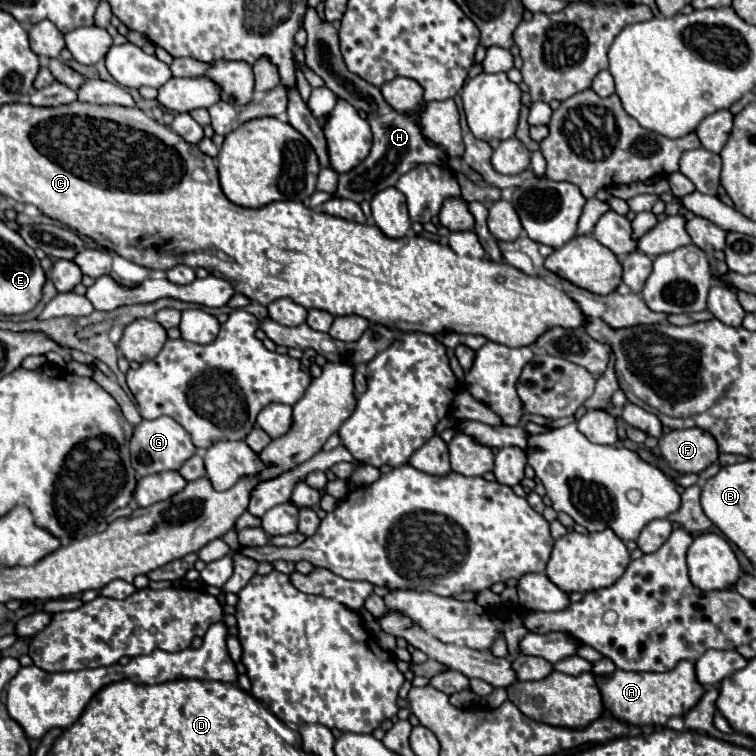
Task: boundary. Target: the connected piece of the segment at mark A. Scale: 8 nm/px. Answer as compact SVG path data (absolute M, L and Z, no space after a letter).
M679 662L673 670L667 672L627 672L615 670L609 676L595 676L595 682L601 690L603 704L611 714L627 726L665 726L673 716L685 716L703 696L703 686L695 678L693 662Z

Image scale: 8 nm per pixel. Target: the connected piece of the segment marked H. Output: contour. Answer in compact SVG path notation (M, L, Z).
M307 8L305 20L303 20L303 28L307 32L307 44L305 44L305 64L311 72L315 72L329 90L333 90L337 94L337 98L347 100L353 108L359 108L367 114L367 122L371 126L373 132L373 148L371 154L351 172L347 174L339 174L339 186L337 186L337 194L339 198L349 198L353 202L363 202L363 200L371 200L377 192L395 186L399 176L409 172L411 168L419 166L419 164L445 164L447 154L441 148L429 146L421 134L421 126L419 126L419 114L411 112L397 112L393 110L381 96L381 90L375 88L373 84L367 84L361 76L355 76L353 72L349 72L349 68L343 64L343 56L339 50L339 34L337 28L319 18L315 8Z

